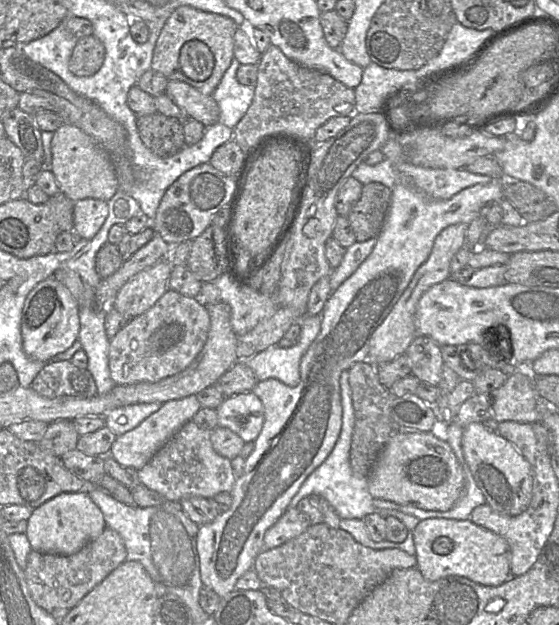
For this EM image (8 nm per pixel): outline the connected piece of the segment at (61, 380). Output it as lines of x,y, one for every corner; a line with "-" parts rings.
71,361
47,363
30,388
47,398
69,395
85,399
97,395
96,384
89,370
80,369

